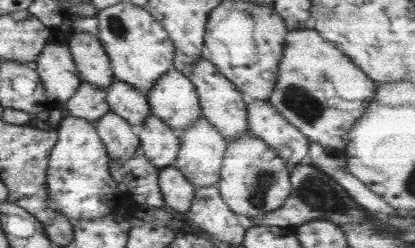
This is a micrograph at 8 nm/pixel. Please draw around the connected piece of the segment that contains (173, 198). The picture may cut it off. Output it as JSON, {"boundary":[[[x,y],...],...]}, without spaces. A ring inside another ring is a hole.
{"boundary":[[[174,164],[159,169],[158,172],[158,185],[164,204],[171,211],[186,215],[195,196],[195,187],[187,180],[184,171],[177,169]]]}

